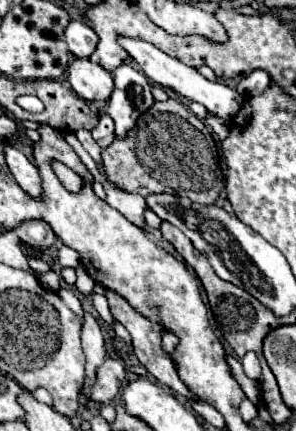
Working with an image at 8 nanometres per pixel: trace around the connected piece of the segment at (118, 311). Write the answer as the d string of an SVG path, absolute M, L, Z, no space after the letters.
M106 291L104 295L106 295L106 299L108 299L112 317L114 317L116 321L120 321L120 323L128 329L128 333L130 333L130 337L132 337L132 347L134 347L134 353L136 353L140 365L144 365L146 371L148 371L150 375L154 375L160 385L172 389L174 393L178 393L178 395L182 395L182 397L192 395L192 393L188 391L188 387L178 379L170 355L166 355L166 353L162 351L162 347L160 347L160 337L164 335L164 331L160 329L160 325L158 325L158 323L152 323L152 321L148 321L148 319L144 319L144 317L142 317L138 311L134 311L120 295L116 295L116 293L112 293L112 291Z

